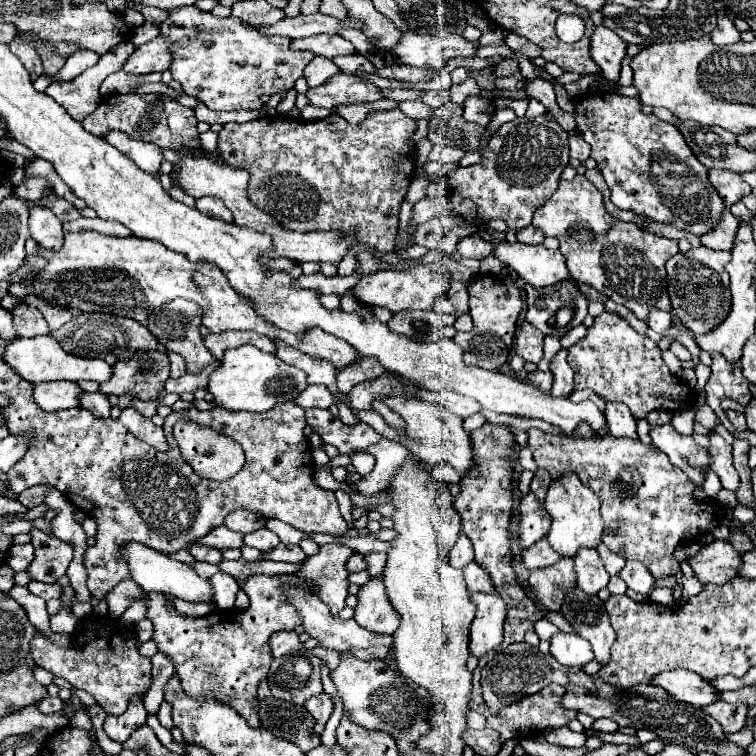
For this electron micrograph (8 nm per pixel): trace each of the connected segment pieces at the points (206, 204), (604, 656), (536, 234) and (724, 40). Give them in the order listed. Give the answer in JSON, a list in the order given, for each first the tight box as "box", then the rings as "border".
[{"box":[196,197,232,221],"border":[[[200,197],[196,199],[196,209],[202,211],[204,215],[208,217],[214,217],[214,219],[228,219],[232,221],[232,213],[224,207],[224,203],[216,197]]]},{"box":[560,587,616,665],"border":[[[574,587],[560,613],[570,621],[580,637],[590,641],[596,653],[596,661],[600,665],[606,665],[610,661],[610,647],[616,641],[616,631],[608,621],[604,603],[596,595],[580,595],[580,591],[576,591]]]},{"box":[516,227,544,245],"border":[[[526,227],[526,229],[522,229],[522,231],[518,231],[516,233],[516,237],[518,237],[518,241],[520,243],[526,243],[526,245],[538,245],[538,243],[542,243],[544,241],[544,233],[540,231],[540,229],[536,229],[536,227]]]},{"box":[710,11,740,47],"border":[[[718,11],[718,23],[710,33],[712,43],[724,47],[724,45],[732,45],[740,39],[740,31],[734,27],[734,23],[728,19],[726,11]]]}]

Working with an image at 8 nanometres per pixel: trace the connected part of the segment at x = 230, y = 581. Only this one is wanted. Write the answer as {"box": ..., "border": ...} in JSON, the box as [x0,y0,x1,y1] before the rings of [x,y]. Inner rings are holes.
{"box":[210,571,240,609],"border":[[[218,571],[216,575],[210,577],[210,583],[214,587],[214,603],[216,603],[216,607],[218,609],[232,609],[236,593],[240,589],[236,579],[232,575],[226,575],[226,573]]]}

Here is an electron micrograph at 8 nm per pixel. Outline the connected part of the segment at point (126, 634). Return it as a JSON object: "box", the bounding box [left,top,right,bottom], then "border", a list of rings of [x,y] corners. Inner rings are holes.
{"box":[32,617,152,715],"border":[[[96,617],[84,619],[72,637],[72,647],[56,647],[44,633],[32,641],[32,657],[38,667],[56,677],[66,679],[72,687],[90,693],[108,715],[122,715],[132,695],[144,695],[150,689],[152,663],[138,653],[138,641],[132,627],[122,625],[118,619],[98,621]]]}

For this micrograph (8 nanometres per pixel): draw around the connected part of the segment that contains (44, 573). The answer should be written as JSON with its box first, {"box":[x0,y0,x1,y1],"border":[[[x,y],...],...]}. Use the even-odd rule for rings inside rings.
{"box":[28,529,72,583],"border":[[[32,529],[30,533],[32,545],[36,549],[36,559],[28,567],[28,573],[36,581],[56,583],[56,579],[66,573],[72,561],[72,545],[38,529]]]}

